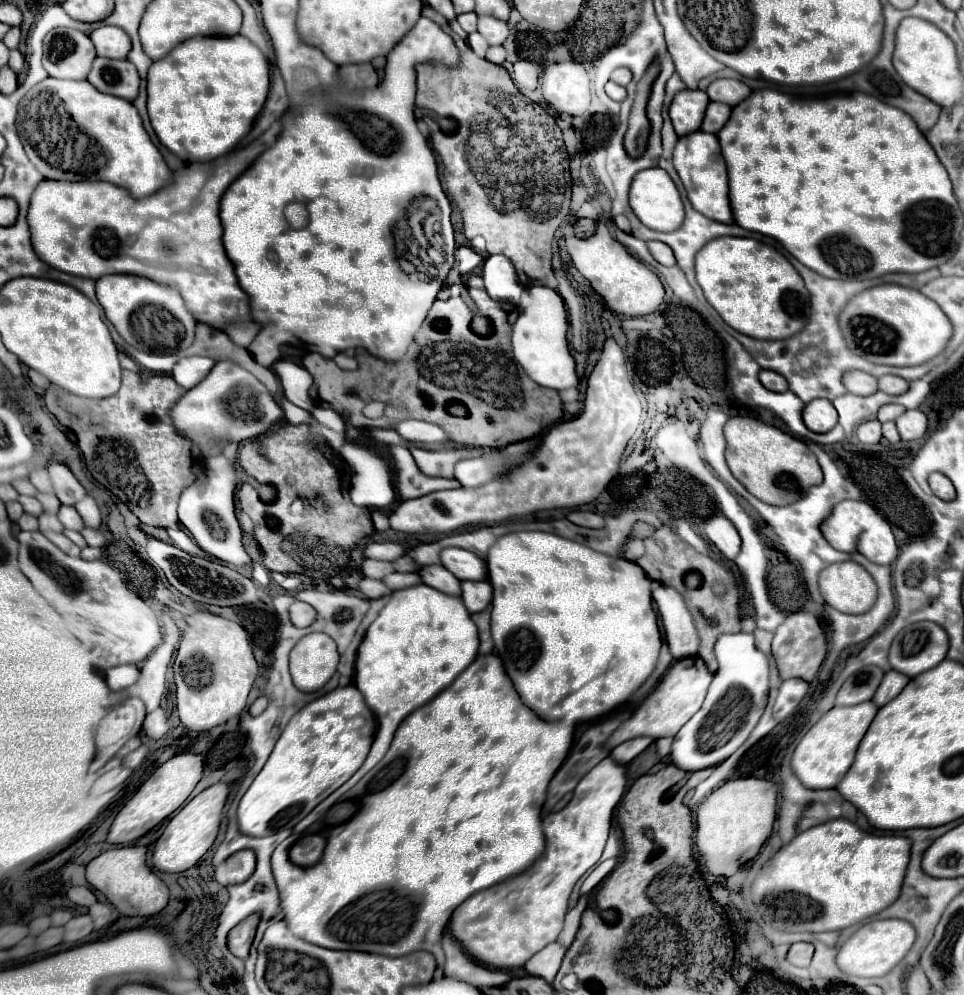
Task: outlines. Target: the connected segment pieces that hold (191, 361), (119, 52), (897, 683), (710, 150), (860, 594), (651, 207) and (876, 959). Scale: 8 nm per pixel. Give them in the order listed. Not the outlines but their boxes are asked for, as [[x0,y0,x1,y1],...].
[[172,357,214,389],[90,25,130,59],[872,671,910,707],[674,131,732,223],[818,561,878,613],[630,167,684,231],[836,919,916,977]]

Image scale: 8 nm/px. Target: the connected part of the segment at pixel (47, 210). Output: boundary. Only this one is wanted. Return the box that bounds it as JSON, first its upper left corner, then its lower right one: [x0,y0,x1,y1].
[28,119,282,327]

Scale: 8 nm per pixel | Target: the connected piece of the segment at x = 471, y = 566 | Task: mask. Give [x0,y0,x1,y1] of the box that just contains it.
[440,547,486,581]

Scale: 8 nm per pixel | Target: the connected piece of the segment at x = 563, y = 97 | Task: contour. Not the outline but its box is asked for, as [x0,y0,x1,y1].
[542,61,590,115]

